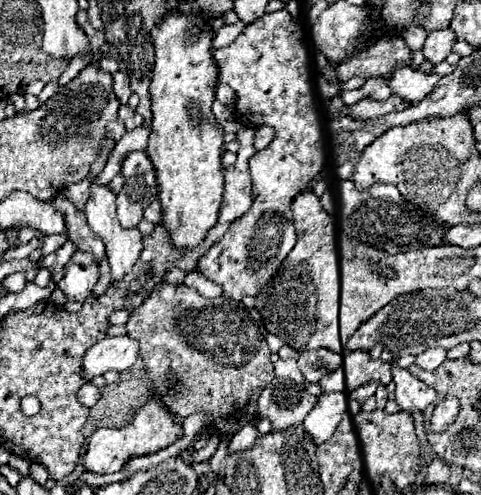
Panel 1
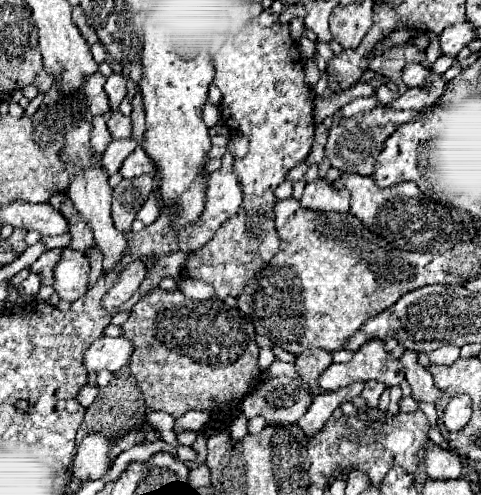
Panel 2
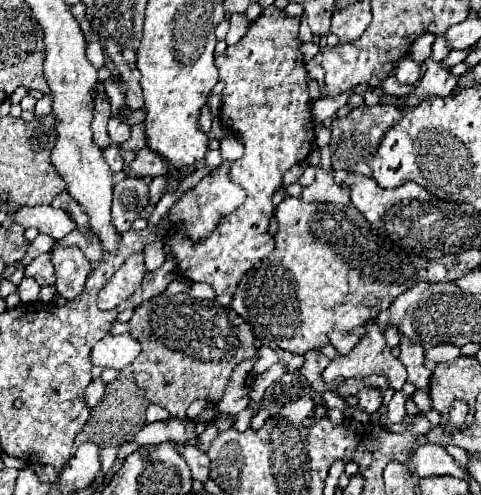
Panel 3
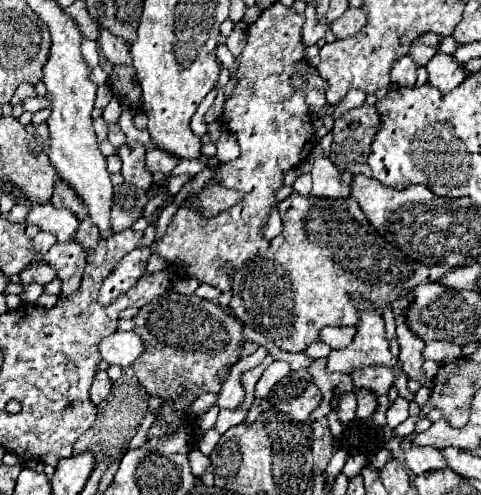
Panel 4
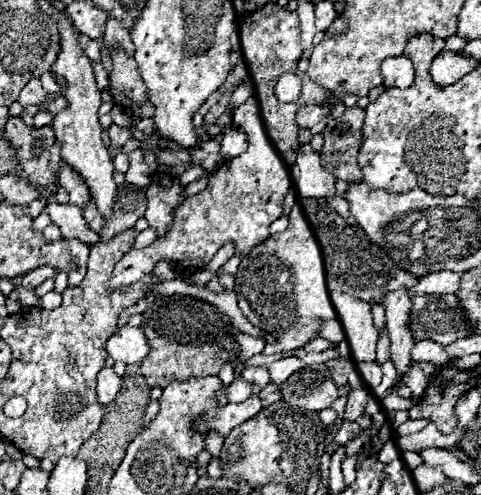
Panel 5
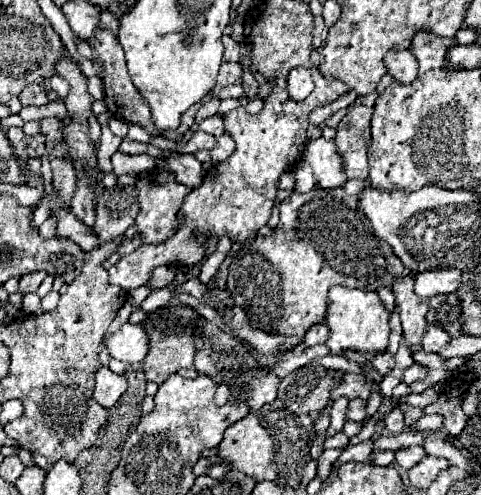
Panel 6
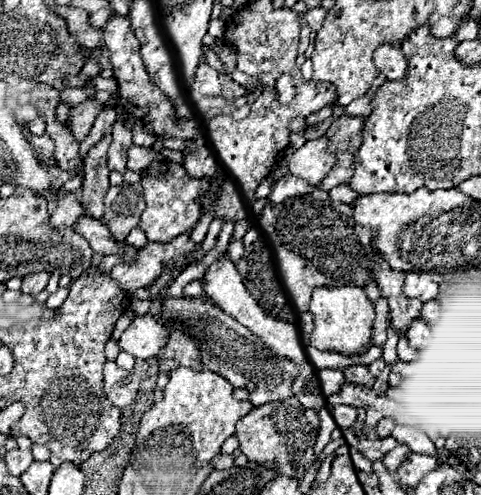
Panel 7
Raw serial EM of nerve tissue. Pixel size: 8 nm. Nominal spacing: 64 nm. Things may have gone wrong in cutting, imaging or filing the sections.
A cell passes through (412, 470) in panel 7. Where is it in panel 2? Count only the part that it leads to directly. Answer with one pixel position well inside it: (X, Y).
(438, 494)

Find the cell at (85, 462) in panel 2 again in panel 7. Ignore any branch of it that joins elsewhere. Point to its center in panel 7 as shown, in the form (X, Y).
(67, 485)

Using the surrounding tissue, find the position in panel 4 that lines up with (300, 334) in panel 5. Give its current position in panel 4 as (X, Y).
(293, 337)

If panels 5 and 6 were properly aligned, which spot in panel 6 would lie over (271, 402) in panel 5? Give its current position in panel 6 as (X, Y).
(263, 405)

